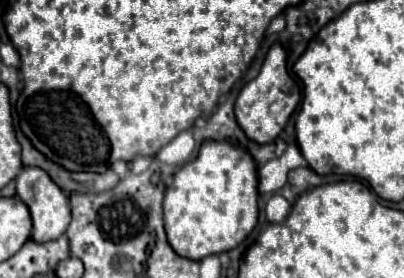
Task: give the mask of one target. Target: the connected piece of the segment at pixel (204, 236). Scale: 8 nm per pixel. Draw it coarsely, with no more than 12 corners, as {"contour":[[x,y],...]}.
{"contour":[[205,142],[165,192],[171,248],[189,260],[257,224],[257,166]]}

